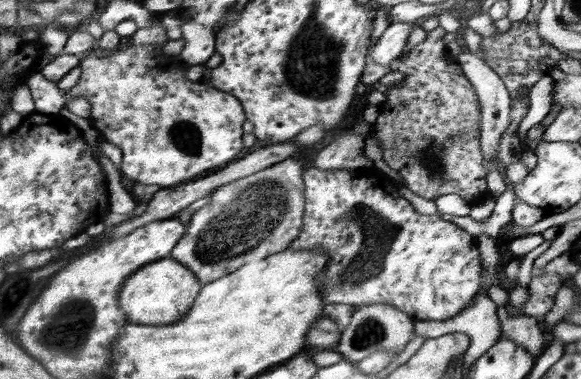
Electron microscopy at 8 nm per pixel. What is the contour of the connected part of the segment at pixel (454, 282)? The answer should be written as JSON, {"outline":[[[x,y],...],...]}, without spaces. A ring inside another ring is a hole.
{"outline":[[[373,165],[359,167],[356,169],[320,169],[310,166],[304,170],[304,198],[306,200],[303,215],[303,228],[299,236],[291,241],[287,249],[304,251],[321,251],[328,256],[328,263],[324,276],[320,280],[319,292],[322,301],[325,304],[350,304],[367,306],[369,304],[390,304],[399,310],[408,314],[414,321],[435,320],[442,321],[455,316],[465,308],[465,305],[471,302],[471,299],[478,294],[481,280],[481,264],[479,251],[477,250],[477,238],[465,232],[451,221],[446,221],[442,216],[425,215],[415,211],[415,208],[407,199],[399,193],[399,185],[395,184],[390,178],[387,178]]]}

